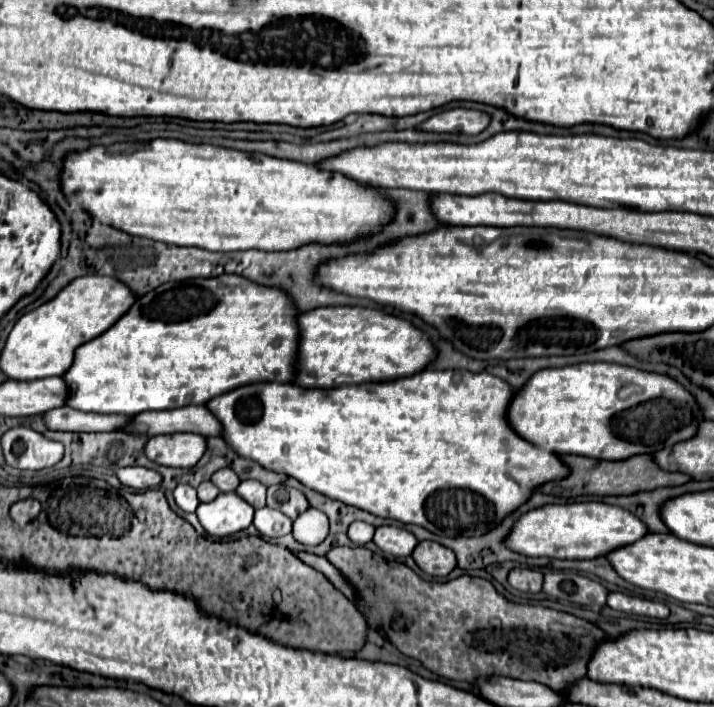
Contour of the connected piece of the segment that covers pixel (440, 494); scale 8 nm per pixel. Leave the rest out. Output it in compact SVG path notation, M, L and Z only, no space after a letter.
M426 369L422 373L416 373L412 377L402 377L396 381L344 385L336 389L304 389L300 385L274 383L274 381L254 383L254 385L238 387L232 393L226 393L222 397L214 397L214 401L210 401L206 407L214 409L222 425L226 425L226 437L224 437L226 443L234 445L234 449L238 449L242 457L250 457L252 461L258 461L260 465L264 465L264 469L294 477L308 489L314 489L326 497L334 497L336 501L358 507L372 515L396 519L400 523L420 525L438 537L480 537L496 529L510 513L514 513L520 505L524 505L540 485L548 481L566 479L570 475L568 465L562 463L562 459L554 451L548 451L548 449L542 449L538 445L524 441L510 427L508 405L510 405L510 399L514 399L514 395L516 395L516 389L512 385L508 385L504 379L494 377L490 373L470 373L462 369L454 369L454 371Z

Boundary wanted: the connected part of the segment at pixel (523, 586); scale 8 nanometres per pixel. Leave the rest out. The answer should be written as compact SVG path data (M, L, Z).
M516 567L516 569L510 571L508 581L518 591L526 591L526 593L538 593L538 591L542 591L542 573L534 571L534 569Z

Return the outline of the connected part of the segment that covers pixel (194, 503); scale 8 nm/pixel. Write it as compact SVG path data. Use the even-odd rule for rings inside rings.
M180 483L176 489L174 489L174 501L176 505L186 511L186 513L194 513L196 507L198 507L198 497L196 497L196 489L186 485L186 483Z

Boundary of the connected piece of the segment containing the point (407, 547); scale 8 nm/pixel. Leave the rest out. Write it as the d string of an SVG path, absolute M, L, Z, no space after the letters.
M384 525L384 527L376 529L374 543L382 551L386 551L394 557L406 557L414 551L414 547L418 545L418 539L406 529L400 529L400 527L394 527L394 525Z

